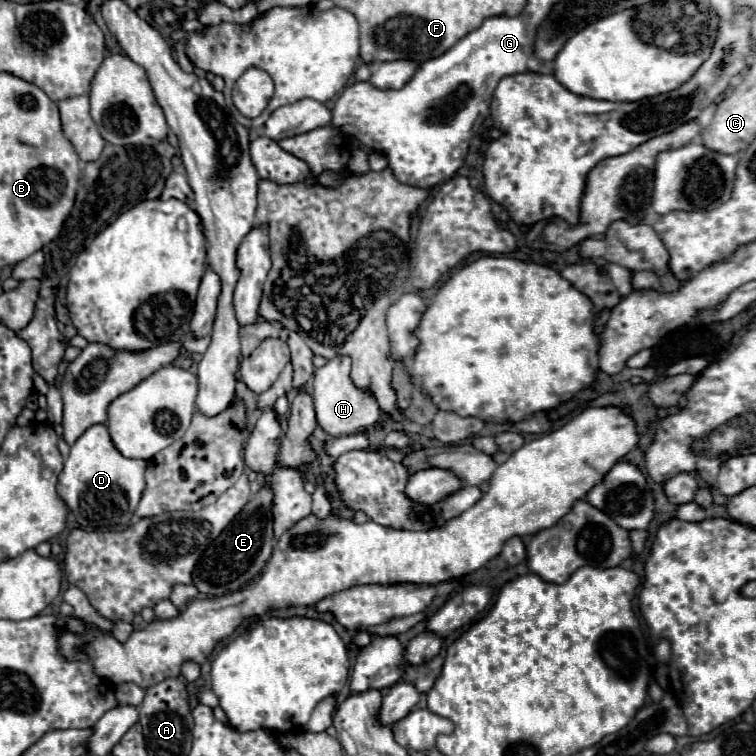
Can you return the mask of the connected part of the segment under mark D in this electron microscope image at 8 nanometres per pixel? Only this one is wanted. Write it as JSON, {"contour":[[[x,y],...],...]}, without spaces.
{"contour":[[[105,425],[89,427],[73,443],[71,453],[57,481],[59,497],[65,501],[65,505],[71,509],[77,523],[85,531],[109,531],[127,527],[139,505],[143,489],[145,489],[145,461],[133,461],[123,457],[115,449]]]}

